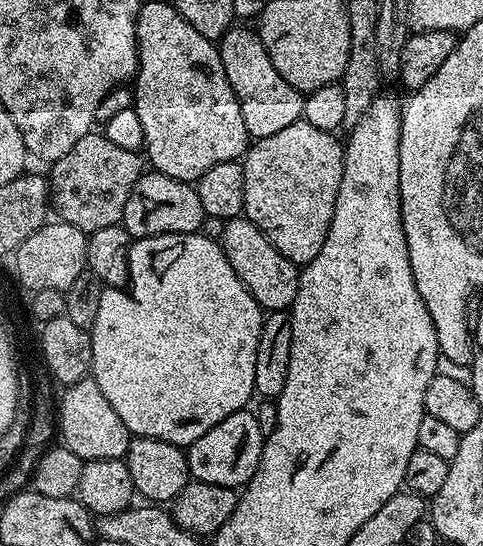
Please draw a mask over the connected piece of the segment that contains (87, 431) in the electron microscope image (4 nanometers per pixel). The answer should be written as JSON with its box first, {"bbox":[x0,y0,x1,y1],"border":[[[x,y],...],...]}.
{"bbox":[59,378,131,462],"border":[[[91,378],[68,385],[59,396],[59,440],[70,448],[82,462],[86,460],[119,460],[129,449],[131,434],[123,426],[123,418],[111,410],[103,390]]]}

